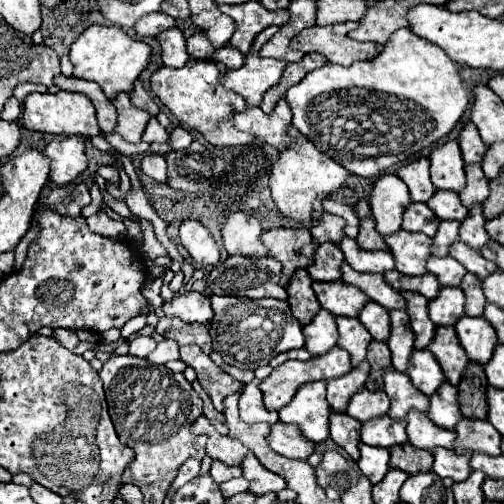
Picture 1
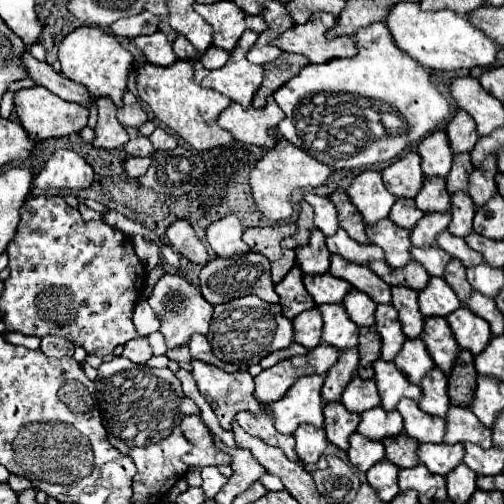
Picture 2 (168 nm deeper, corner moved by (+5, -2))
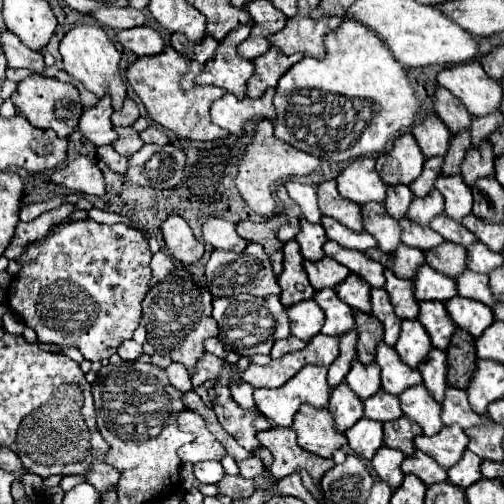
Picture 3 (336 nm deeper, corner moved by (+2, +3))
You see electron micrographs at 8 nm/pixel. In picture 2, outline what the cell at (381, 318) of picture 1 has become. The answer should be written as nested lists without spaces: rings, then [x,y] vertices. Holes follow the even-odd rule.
[[[351,289],[351,293],[343,299],[347,315],[359,325],[359,327],[375,327],[375,303],[365,295],[359,293],[357,289]]]

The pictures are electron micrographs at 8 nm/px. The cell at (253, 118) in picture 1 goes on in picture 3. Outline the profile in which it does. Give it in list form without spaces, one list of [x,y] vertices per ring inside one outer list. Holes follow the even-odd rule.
[[[268,88],[266,94],[262,98],[244,98],[244,100],[236,100],[230,92],[226,92],[222,98],[218,98],[216,102],[212,102],[210,106],[210,118],[214,124],[218,124],[220,128],[228,130],[234,136],[244,134],[244,124],[248,120],[258,122],[258,120],[274,120],[276,112],[274,112],[274,88]]]

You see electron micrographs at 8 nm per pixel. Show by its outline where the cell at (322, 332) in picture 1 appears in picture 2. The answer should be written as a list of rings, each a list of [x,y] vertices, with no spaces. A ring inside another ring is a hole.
[[[317,307],[303,311],[299,317],[293,319],[295,341],[301,343],[309,351],[321,343],[321,329],[323,329],[323,321]]]

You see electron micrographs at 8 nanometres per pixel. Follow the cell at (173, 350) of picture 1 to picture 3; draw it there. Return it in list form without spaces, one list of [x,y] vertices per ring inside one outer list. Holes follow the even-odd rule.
[[[206,354],[206,356],[198,362],[198,372],[196,372],[194,378],[192,378],[192,386],[198,388],[198,386],[202,386],[206,380],[214,380],[214,382],[216,382],[218,376],[220,376],[220,372],[222,372],[222,366],[224,366],[224,360]]]

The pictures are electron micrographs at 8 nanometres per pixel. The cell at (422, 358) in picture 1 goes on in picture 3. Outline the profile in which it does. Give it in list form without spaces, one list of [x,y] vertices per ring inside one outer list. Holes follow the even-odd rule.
[[[414,318],[414,320],[402,320],[400,338],[394,348],[398,350],[404,364],[416,368],[422,362],[422,358],[428,356],[432,342],[424,326]]]

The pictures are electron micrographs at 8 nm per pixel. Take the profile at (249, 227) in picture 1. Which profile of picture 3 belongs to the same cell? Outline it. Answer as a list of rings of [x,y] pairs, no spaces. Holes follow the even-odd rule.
[[[208,218],[202,224],[202,238],[210,242],[216,250],[226,250],[226,252],[242,252],[248,244],[244,238],[236,234],[234,224],[222,218]]]

